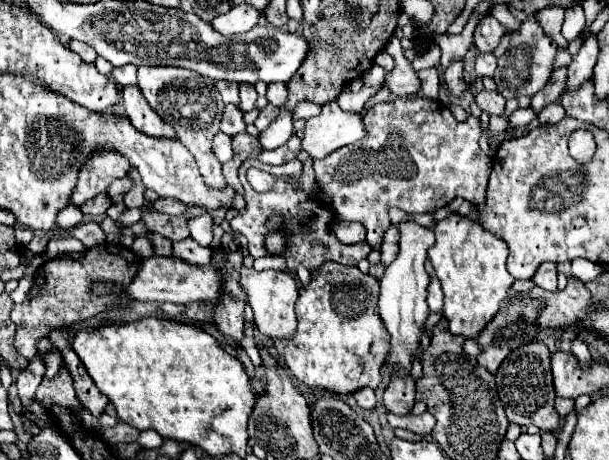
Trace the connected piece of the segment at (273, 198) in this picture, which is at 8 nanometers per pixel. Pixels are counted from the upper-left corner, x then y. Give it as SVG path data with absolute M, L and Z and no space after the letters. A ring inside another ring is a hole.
M251 157L247 159L241 167L239 167L239 179L243 183L243 189L245 189L245 201L247 201L247 207L231 219L231 229L233 231L239 231L247 237L249 241L249 255L253 255L255 259L257 257L263 257L267 255L265 251L265 245L263 245L263 237L269 233L269 229L265 227L265 221L273 215L273 213L281 213L283 215L283 233L287 235L287 249L285 249L285 257L287 257L287 267L289 271L295 271L299 263L303 263L309 271L317 269L321 263L325 261L337 261L337 263L343 263L343 265L357 265L361 259L365 259L369 255L369 245L367 243L357 243L357 245L343 245L335 235L333 235L333 213L329 213L327 205L321 203L313 196L307 195L302 190L295 188L289 183L285 183L285 177L299 177L301 175L301 161L299 159L293 159L289 163L283 163L279 167L273 167L273 165L265 165L261 163L257 157ZM249 167L259 167L263 171L269 171L277 177L275 181L275 187L271 191L259 193L247 183L245 179L245 173Z

